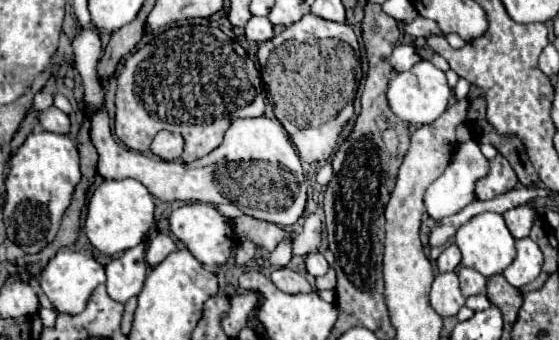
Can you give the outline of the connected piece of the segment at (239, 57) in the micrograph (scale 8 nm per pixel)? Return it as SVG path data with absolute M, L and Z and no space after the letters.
M176 26L160 32L144 48L130 54L124 62L122 74L118 74L116 86L116 136L124 140L140 140L140 134L158 134L160 130L180 132L186 140L184 162L194 162L212 150L216 150L224 132L234 118L256 118L264 116L264 86L254 62L248 58L244 48L228 38L220 28L212 26Z

